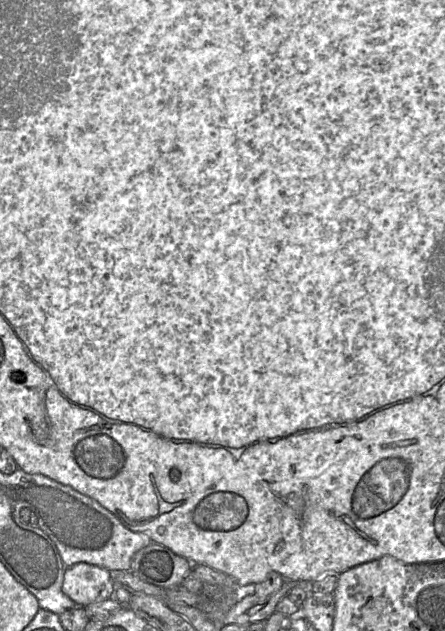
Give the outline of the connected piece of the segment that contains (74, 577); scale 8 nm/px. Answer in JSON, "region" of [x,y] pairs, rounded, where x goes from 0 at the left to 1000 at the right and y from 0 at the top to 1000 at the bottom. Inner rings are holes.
{"region":[[[196,892],[148,900],[139,938],[175,962],[254,949],[258,922],[247,905]]]}

